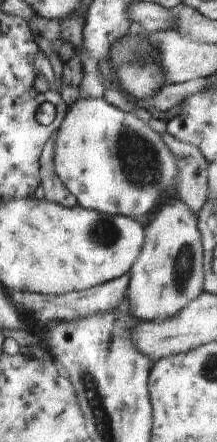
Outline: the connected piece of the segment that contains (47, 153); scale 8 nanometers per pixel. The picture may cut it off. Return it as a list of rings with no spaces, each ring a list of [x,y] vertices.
[[[56,134],[51,135],[43,145],[40,154],[40,184],[44,188],[44,198],[51,202],[72,207],[78,204],[78,200],[72,195],[61,179],[57,176],[54,163],[54,148]]]

